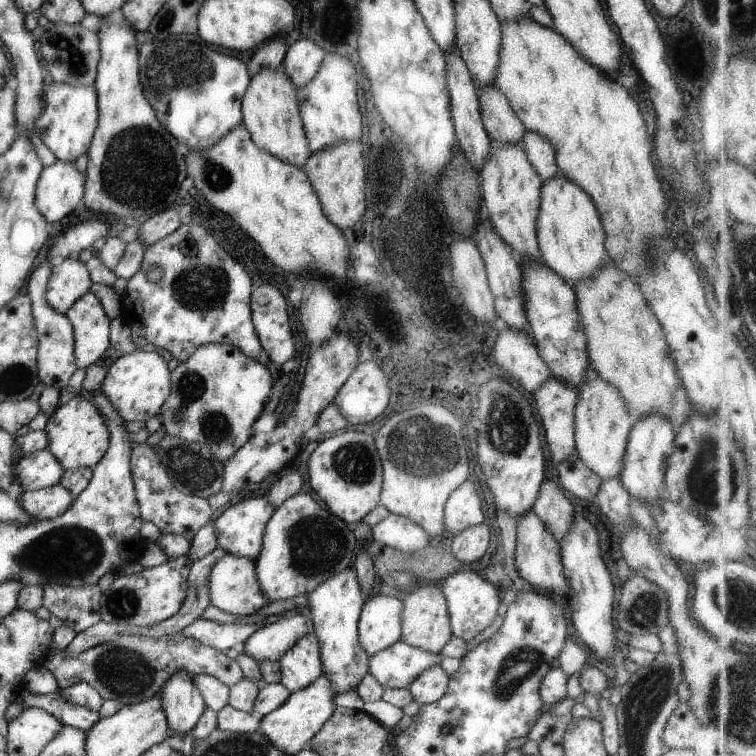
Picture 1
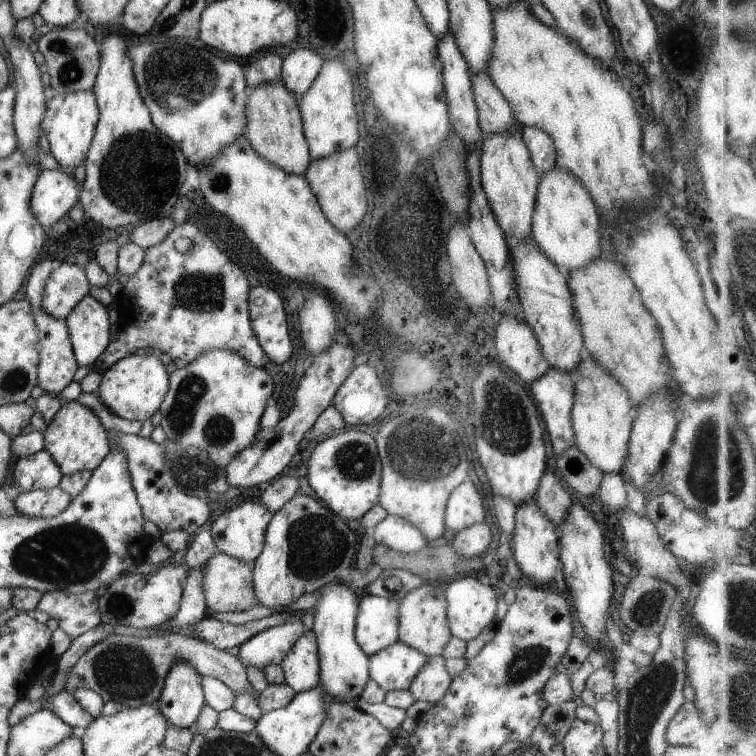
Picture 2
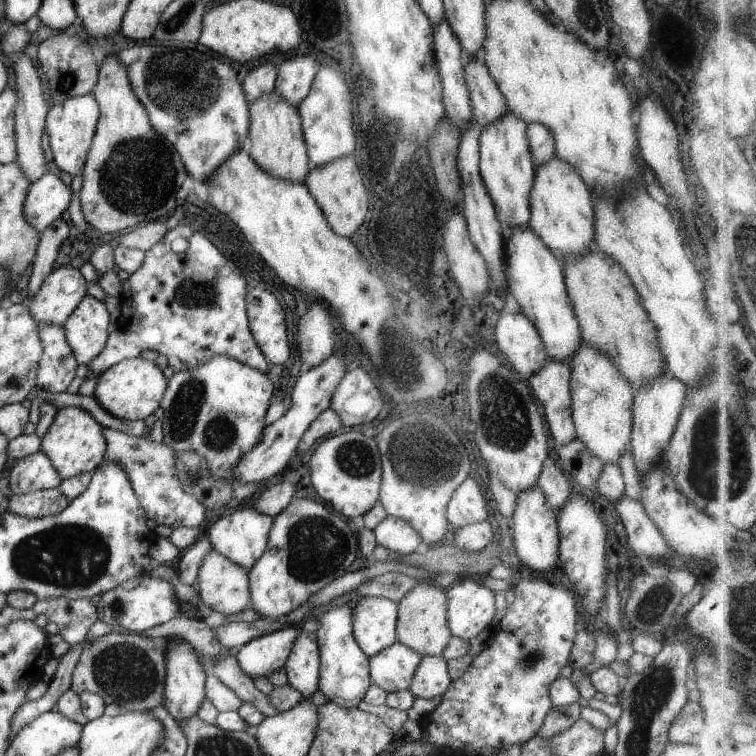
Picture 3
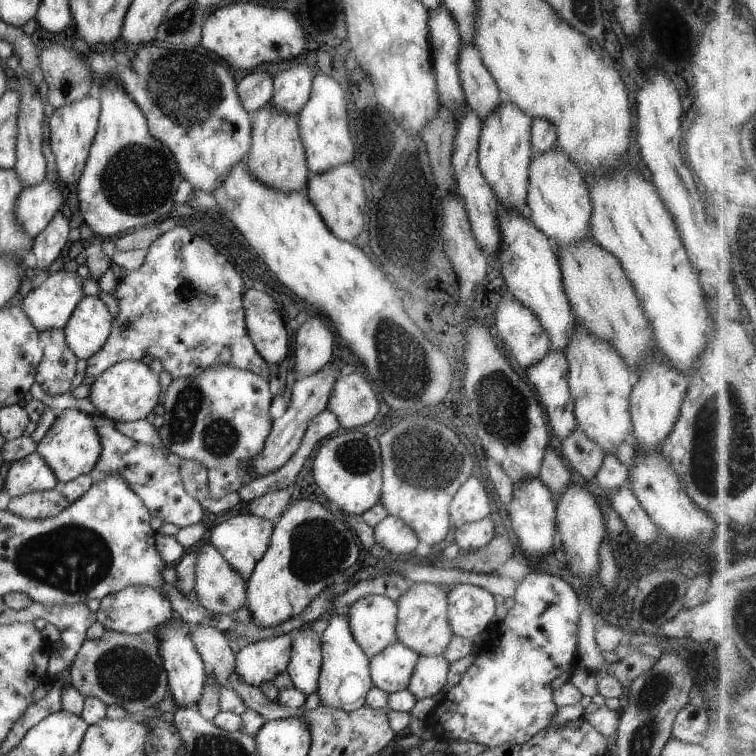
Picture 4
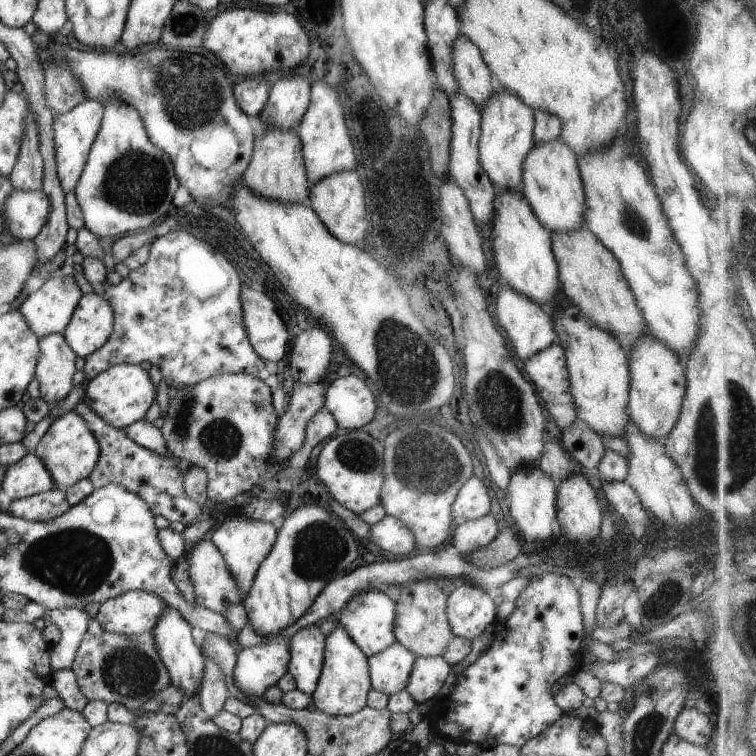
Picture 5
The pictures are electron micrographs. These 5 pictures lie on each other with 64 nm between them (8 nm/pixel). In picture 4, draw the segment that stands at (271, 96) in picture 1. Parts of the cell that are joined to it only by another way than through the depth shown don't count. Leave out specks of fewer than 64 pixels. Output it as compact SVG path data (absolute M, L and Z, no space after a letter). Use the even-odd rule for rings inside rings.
M267 101L267 104L263 104L259 110L255 110L246 165L249 174L255 180L259 180L259 182L263 182L263 184L267 184L271 188L277 188L279 192L299 192L299 190L304 190L308 181L308 172L305 149L301 138L299 138L296 116L277 110L269 101Z

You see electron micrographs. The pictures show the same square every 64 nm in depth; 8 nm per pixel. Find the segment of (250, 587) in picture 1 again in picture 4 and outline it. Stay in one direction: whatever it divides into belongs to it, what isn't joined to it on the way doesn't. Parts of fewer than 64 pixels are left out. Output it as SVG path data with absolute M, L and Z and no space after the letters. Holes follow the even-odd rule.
M202 541L199 546L199 554L195 558L195 570L193 570L193 590L196 601L214 614L235 612L245 603L245 580L227 564L223 556L208 541Z

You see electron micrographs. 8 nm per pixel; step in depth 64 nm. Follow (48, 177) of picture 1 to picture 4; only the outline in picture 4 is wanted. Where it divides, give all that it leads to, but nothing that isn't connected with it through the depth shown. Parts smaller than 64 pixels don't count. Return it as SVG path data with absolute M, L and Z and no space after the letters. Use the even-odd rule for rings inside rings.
M43 177L39 184L24 188L15 202L15 220L21 224L21 230L33 238L41 232L57 210L66 202L66 190Z

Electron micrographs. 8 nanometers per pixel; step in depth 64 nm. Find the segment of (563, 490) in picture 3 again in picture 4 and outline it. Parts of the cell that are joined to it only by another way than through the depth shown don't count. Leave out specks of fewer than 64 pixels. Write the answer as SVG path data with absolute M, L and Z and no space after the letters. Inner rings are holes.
M550 444L545 446L545 454L541 460L541 466L539 466L538 478L547 486L547 490L551 492L555 502L556 498L563 494L563 490L569 486L571 473L565 460L554 452L553 446Z

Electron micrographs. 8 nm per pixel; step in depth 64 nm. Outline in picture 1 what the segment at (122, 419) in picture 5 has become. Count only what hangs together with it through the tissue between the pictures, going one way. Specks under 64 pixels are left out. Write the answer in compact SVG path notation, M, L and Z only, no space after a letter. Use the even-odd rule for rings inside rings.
M135 350L120 355L107 364L100 390L111 402L123 421L145 423L154 415L161 413L163 402L169 397L171 389L169 368L158 352Z

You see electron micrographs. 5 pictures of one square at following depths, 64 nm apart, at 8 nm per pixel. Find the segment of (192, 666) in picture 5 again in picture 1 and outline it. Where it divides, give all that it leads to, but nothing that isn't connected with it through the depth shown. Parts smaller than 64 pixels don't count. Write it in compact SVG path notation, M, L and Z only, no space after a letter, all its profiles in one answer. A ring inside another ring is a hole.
M184 671L174 673L160 694L167 724L166 737L190 733L206 708L201 694L193 685L192 676Z

